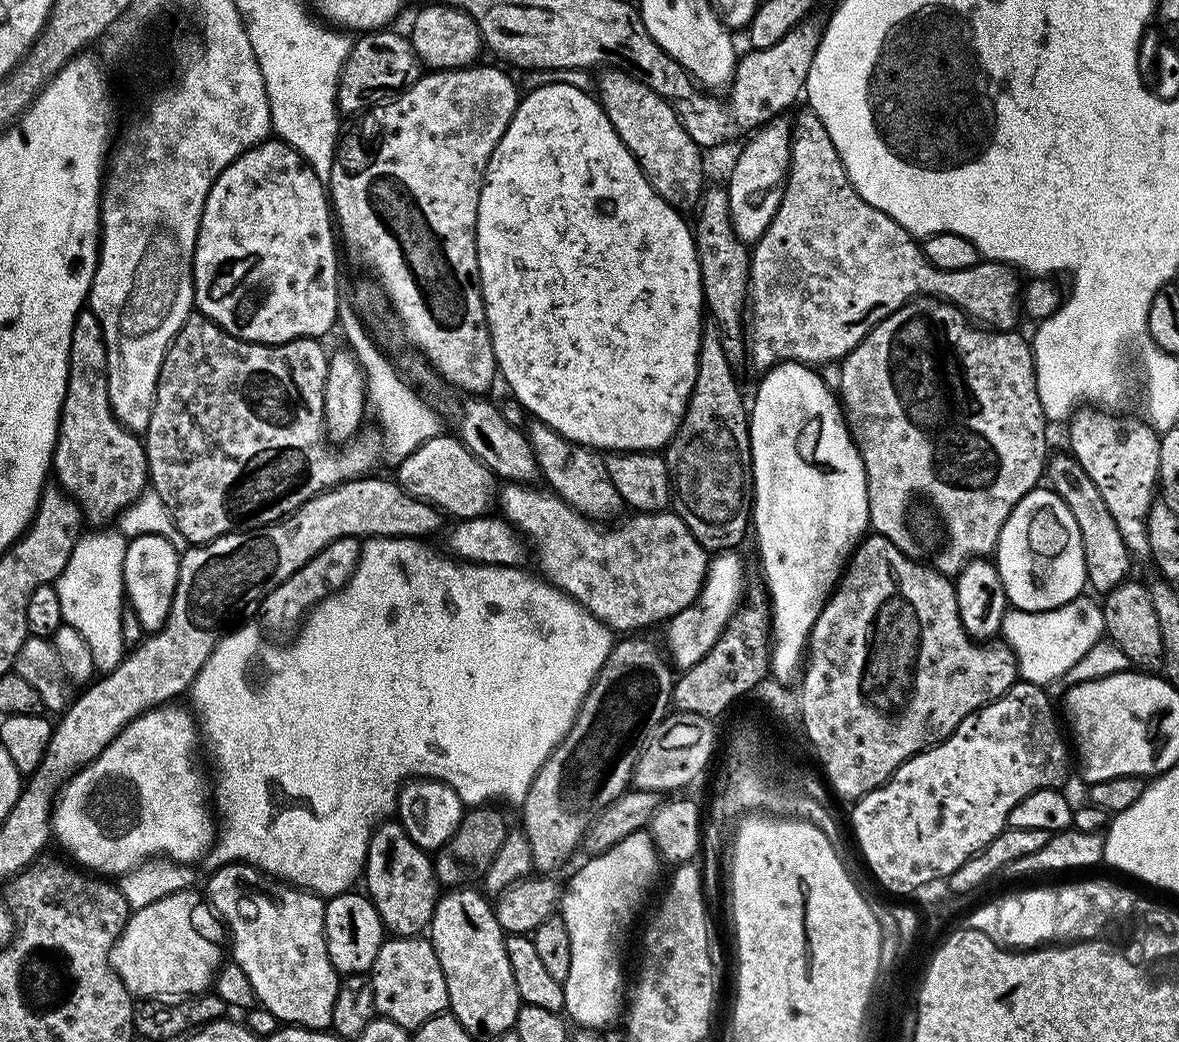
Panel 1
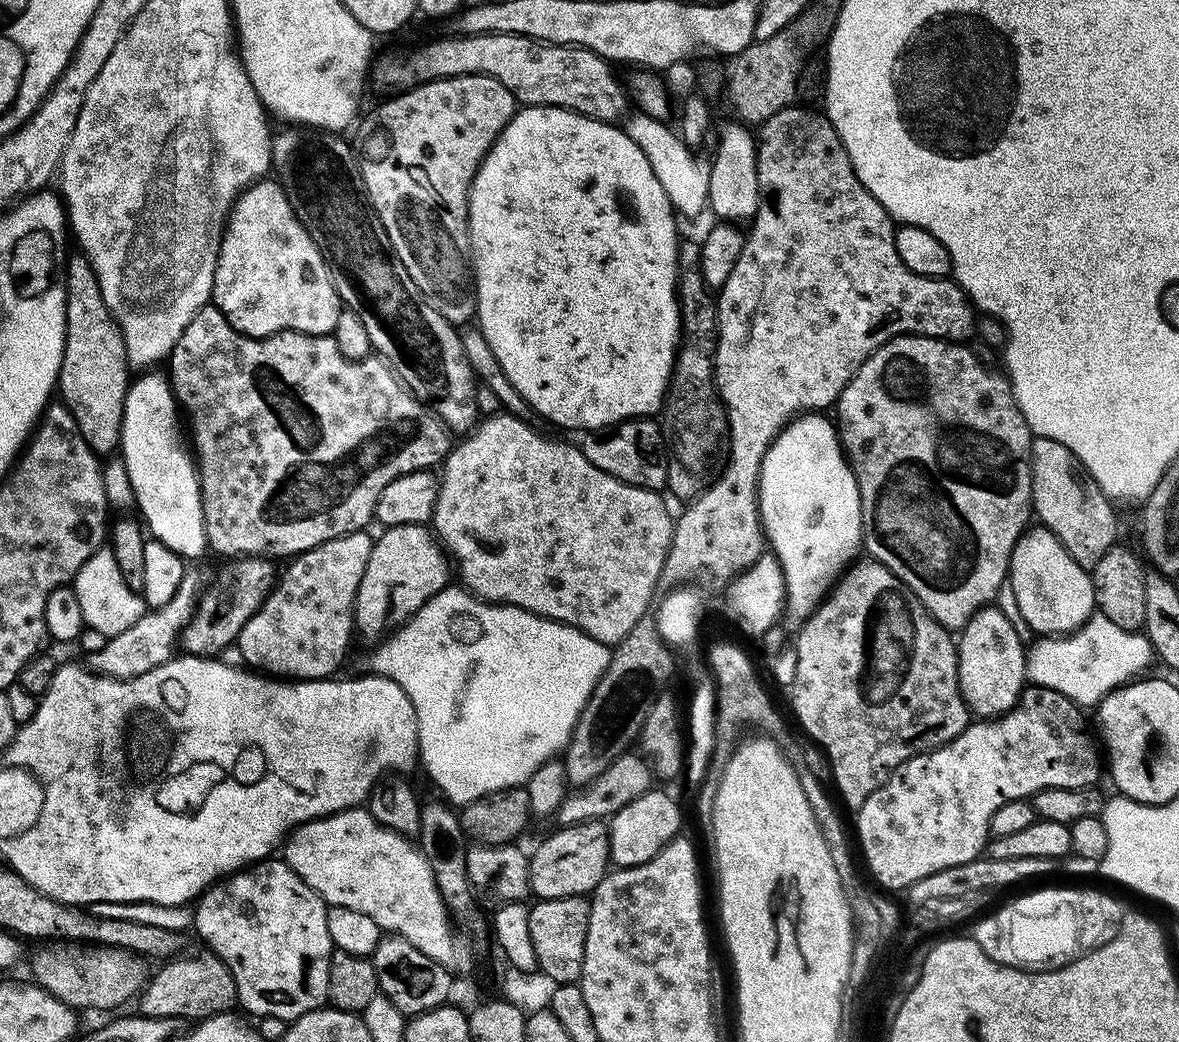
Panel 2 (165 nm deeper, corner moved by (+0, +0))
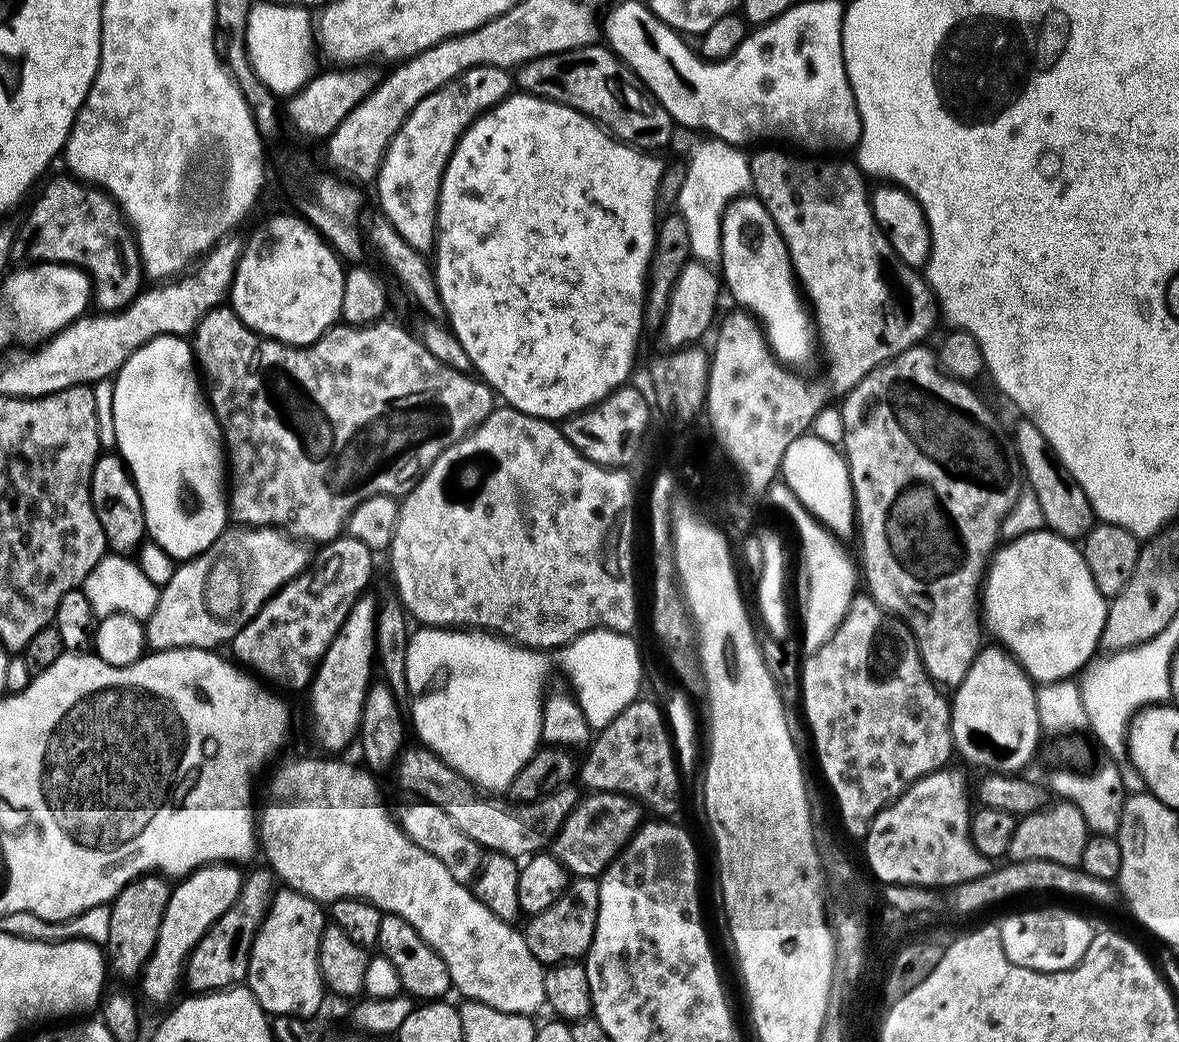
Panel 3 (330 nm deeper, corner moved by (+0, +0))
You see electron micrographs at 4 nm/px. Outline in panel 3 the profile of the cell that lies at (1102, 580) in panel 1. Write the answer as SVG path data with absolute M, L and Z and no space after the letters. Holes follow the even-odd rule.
M1020 418L1016 424L1016 440L1014 436L1014 451L1020 461L1023 479L1032 487L1036 495L1036 504L1044 515L1047 531L1058 534L1063 540L1073 542L1083 541L1085 534L1092 529L1094 517L1092 507L1078 482L1062 466L1062 462L1054 454L1050 442L1027 418Z

